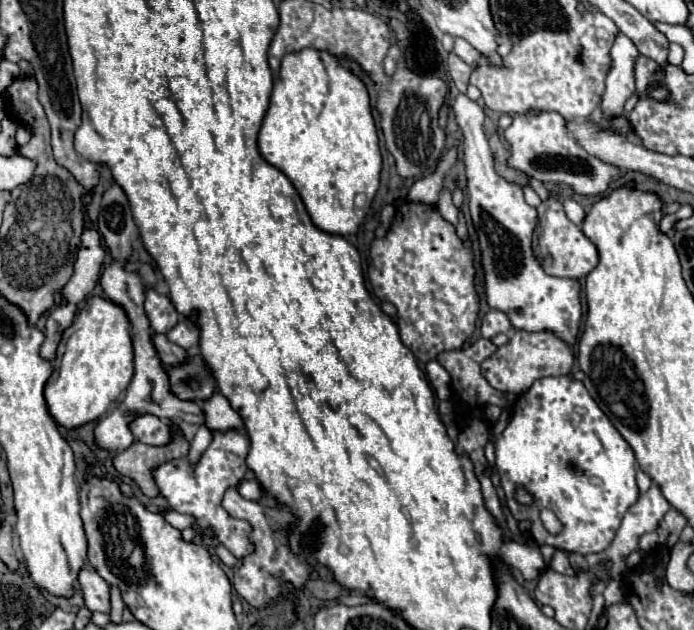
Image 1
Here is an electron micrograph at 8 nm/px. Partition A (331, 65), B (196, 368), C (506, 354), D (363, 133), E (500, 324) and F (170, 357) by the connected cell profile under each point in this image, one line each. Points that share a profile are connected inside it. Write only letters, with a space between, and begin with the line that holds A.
A D
B
C
E
F

